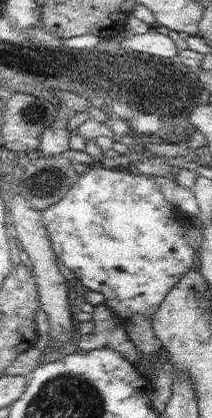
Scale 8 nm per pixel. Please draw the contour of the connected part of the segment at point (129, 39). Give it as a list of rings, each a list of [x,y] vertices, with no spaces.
[[[149,30],[144,35],[122,35],[123,40],[119,40],[121,46],[126,49],[133,49],[135,52],[142,52],[161,56],[163,58],[173,58],[178,56],[175,41],[168,35]]]

